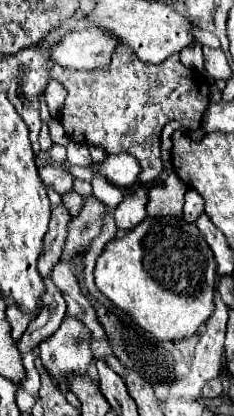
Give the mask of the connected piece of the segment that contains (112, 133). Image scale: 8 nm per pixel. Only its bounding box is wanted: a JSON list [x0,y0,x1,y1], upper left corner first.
[52,45,210,183]

